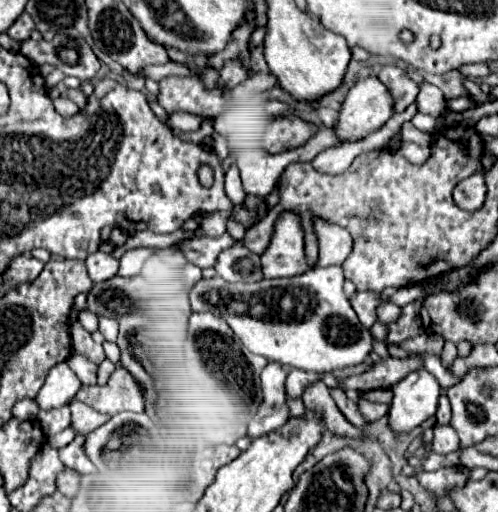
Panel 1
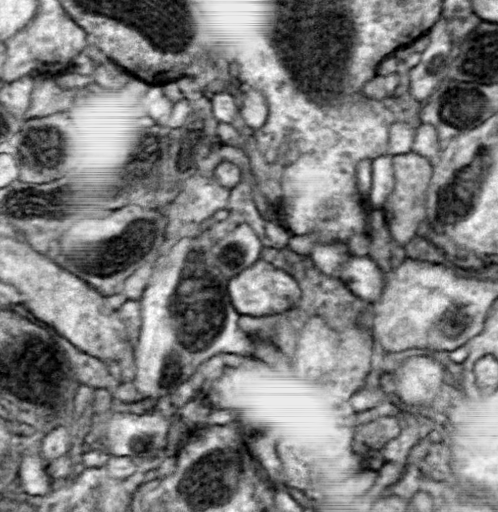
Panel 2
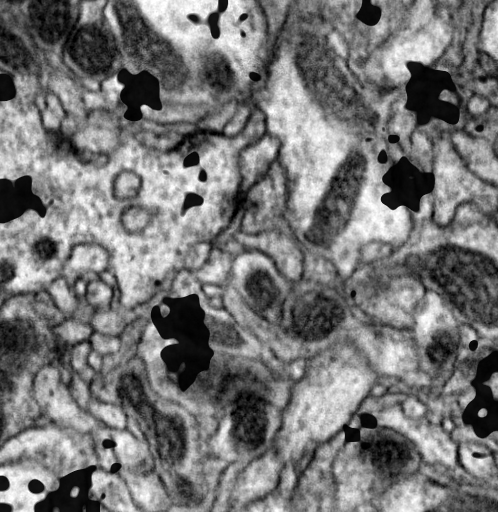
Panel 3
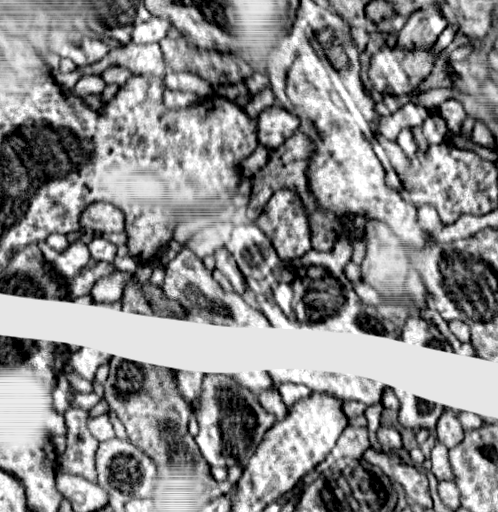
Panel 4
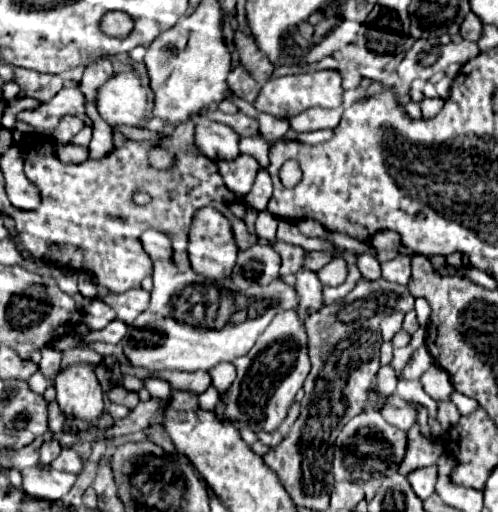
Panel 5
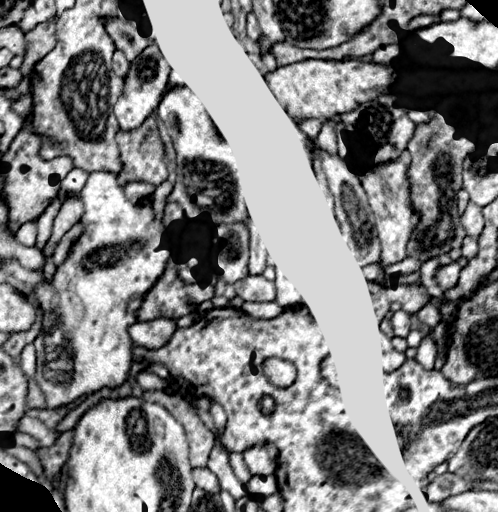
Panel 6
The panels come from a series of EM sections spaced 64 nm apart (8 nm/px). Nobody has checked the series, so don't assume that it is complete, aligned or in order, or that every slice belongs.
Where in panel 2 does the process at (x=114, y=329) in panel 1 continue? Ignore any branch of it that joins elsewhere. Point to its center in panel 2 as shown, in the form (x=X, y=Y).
(x=180, y=113)

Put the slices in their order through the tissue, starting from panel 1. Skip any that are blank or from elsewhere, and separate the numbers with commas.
1, 5, 2, 4, 6, 3

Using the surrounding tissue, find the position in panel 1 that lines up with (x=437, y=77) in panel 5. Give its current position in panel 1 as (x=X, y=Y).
(x=60, y=77)

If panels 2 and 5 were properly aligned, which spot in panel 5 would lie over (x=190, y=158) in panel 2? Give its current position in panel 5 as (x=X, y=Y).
(x=349, y=309)

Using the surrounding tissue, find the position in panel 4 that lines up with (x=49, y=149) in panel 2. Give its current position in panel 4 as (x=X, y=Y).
(x=128, y=468)

